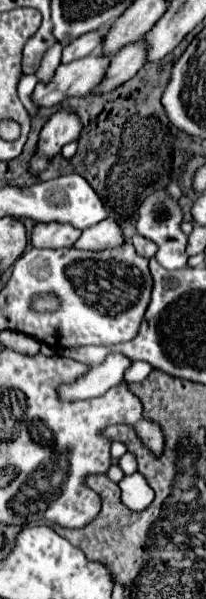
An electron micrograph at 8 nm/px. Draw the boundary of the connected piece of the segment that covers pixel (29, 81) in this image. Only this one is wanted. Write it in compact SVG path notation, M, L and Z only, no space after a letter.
M22 73L20 81L18 81L20 101L24 103L24 107L26 107L26 111L28 111L30 115L34 115L34 113L36 113L36 109L30 105L30 93L34 91L34 85L36 85L36 83L38 83L38 77L36 77L36 75L26 75L26 73Z

